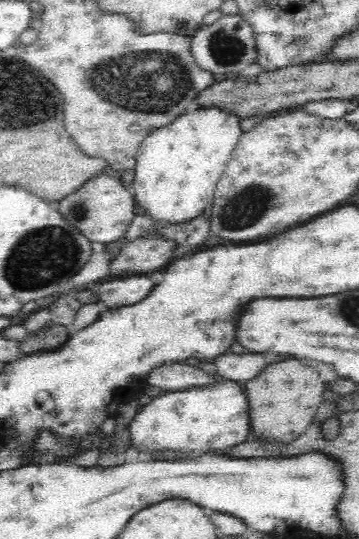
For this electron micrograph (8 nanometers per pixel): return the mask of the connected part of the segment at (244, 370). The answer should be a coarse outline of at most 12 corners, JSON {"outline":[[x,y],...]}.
{"outline":[[228,351],[214,361],[217,377],[236,382],[252,379],[266,367],[272,352]]}

